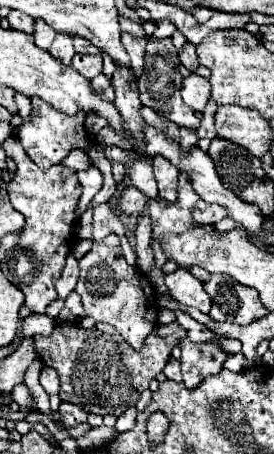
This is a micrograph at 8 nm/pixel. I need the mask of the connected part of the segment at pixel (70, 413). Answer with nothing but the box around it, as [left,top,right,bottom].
[60,403,86,429]

